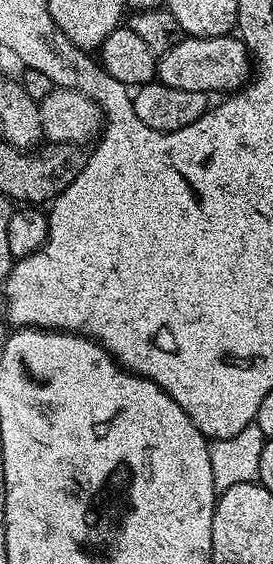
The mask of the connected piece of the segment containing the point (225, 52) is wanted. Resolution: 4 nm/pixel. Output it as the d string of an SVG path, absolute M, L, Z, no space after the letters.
M234 34L225 36L186 36L172 50L156 60L156 80L176 90L222 92L233 94L245 88L252 79L252 57L244 41Z

